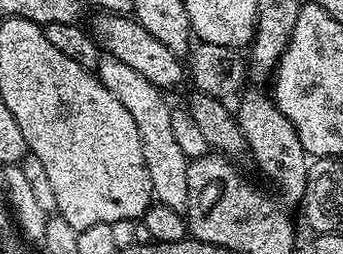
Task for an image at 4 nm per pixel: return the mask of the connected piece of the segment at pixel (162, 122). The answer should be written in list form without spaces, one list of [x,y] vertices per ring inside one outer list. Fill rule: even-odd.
[[[111,57],[100,60],[98,78],[118,102],[126,108],[126,113],[134,117],[134,125],[138,125],[138,137],[142,141],[142,157],[146,157],[146,169],[150,169],[150,185],[157,204],[168,206],[181,213],[188,209],[188,190],[186,189],[186,173],[189,159],[176,144],[174,132],[170,126],[170,113],[173,108],[164,100],[165,92],[156,87],[142,73],[130,69],[130,65]]]

